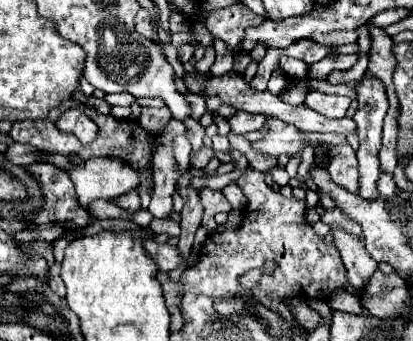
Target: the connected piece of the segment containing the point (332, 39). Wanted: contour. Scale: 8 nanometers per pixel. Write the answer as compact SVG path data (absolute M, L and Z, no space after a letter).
M333 31L328 34L316 32L309 38L325 46L345 45L345 43L355 43L357 41L357 31Z

